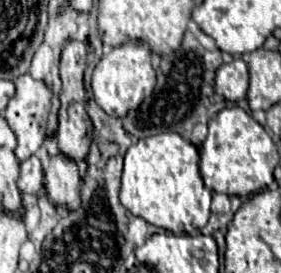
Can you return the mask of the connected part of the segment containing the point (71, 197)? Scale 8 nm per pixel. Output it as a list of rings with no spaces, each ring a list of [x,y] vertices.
[[[59,153],[47,159],[45,163],[45,189],[49,199],[55,205],[65,205],[67,209],[77,209],[81,177],[77,171],[77,163],[67,155]]]

